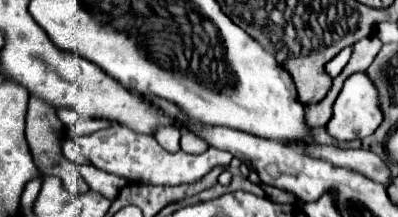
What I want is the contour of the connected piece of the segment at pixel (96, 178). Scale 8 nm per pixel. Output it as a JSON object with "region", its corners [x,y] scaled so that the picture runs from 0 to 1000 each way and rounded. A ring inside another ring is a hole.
{"region":[[[216,751],[196,760],[196,788],[201,788],[201,806],[211,816],[211,834],[226,853],[231,880],[256,889],[256,899],[271,908],[276,926],[286,926],[286,908],[296,908],[302,871],[322,843],[317,825],[307,825],[307,816],[296,816],[296,806],[276,806],[276,797],[266,797],[266,788],[251,788],[251,779],[241,779],[236,760],[216,760]]]}

